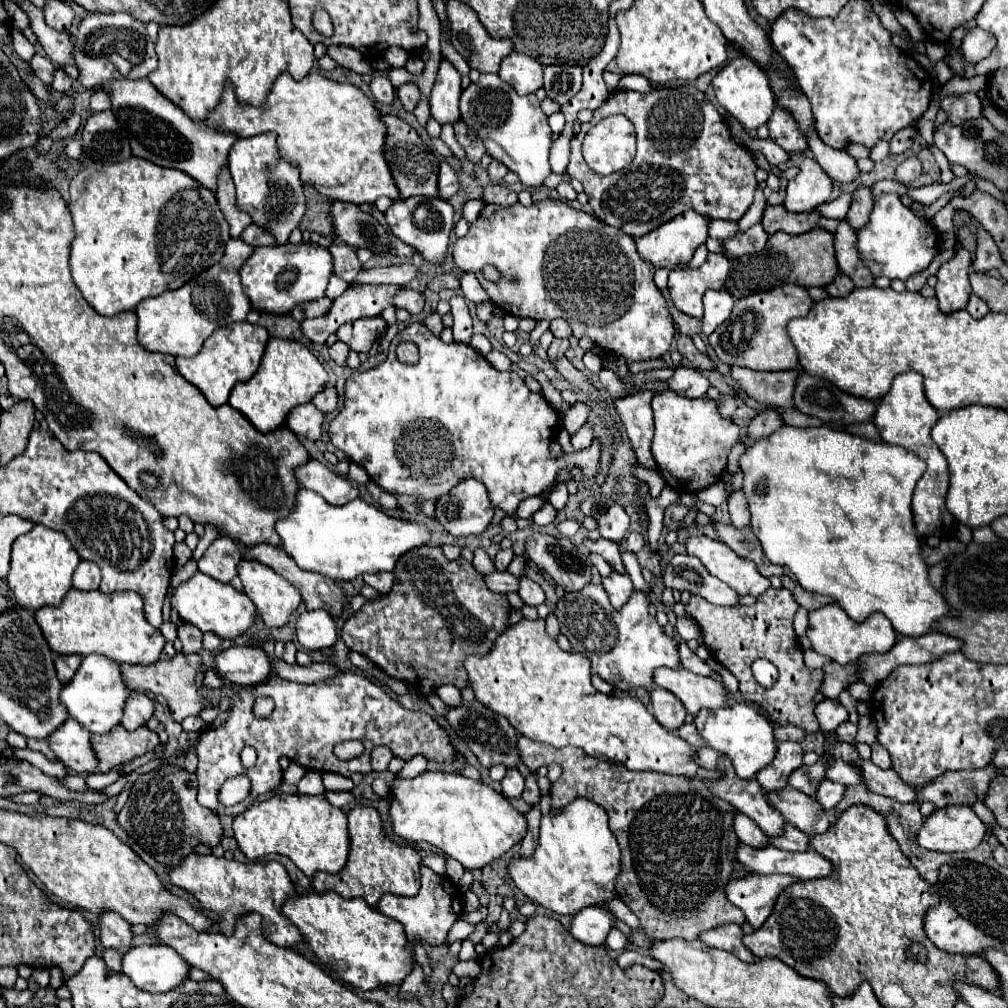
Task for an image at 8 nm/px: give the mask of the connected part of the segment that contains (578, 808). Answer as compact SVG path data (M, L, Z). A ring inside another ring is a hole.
M576 798L566 808L542 816L534 854L508 862L508 874L524 896L546 910L570 916L586 906L616 898L614 880L618 872L620 848L608 828L608 816L596 802L586 798Z

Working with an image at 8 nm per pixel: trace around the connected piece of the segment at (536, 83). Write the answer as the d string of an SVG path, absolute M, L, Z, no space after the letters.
M510 52L498 70L498 76L508 82L518 94L532 94L542 88L542 66L520 52Z

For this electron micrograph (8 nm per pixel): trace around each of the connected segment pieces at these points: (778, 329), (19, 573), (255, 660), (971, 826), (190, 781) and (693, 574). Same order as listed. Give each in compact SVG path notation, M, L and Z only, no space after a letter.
M784 284L770 292L758 292L736 302L730 318L708 336L720 362L728 366L742 366L756 372L772 370L792 370L798 366L798 356L794 344L788 340L786 324L792 318L806 316L812 300L806 288L796 284Z
M34 526L28 534L22 534L12 544L12 560L8 586L22 608L38 610L42 606L60 606L68 590L72 588L72 574L80 562L70 540L62 532L52 532L44 526Z
M232 646L214 656L214 670L218 676L240 684L260 684L270 674L270 662L264 650L250 646Z
M944 806L924 820L916 842L926 850L966 852L976 848L984 834L986 826L970 806Z
M172 766L170 772L168 768L160 768L160 770L150 770L146 774L140 774L130 790L130 796L122 812L118 814L118 824L128 832L130 838L136 840L136 844L144 852L148 852L156 862L164 866L180 864L182 858L194 850L196 844L208 844L210 848L214 848L216 844L220 844L222 838L222 824L218 814L208 808L202 808L196 802L196 776L188 774L184 768L178 766Z
M688 554L672 556L672 560L668 562L662 574L662 582L664 582L664 588L698 594L716 606L738 604L738 594L732 592L732 588L728 588L722 580L716 580L714 576L710 576L702 568L700 560Z

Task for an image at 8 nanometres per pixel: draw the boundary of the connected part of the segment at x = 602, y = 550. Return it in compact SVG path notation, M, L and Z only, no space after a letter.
M586 538L584 540L584 548L588 552L600 554L616 572L624 572L624 564L622 564L622 558L620 558L620 546L616 542L606 540L606 538L600 538L600 540Z

